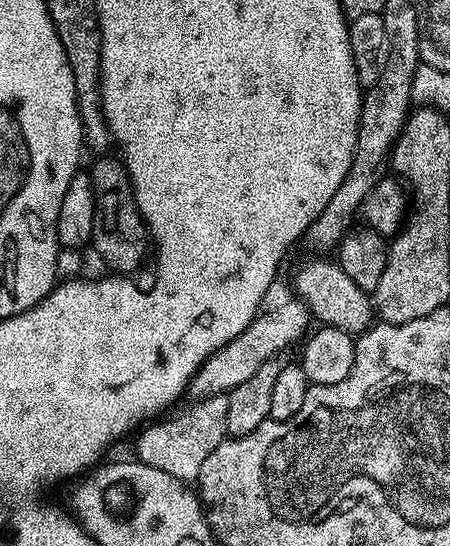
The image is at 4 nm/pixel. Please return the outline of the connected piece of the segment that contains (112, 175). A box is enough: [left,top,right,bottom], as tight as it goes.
[90,154,150,274]

